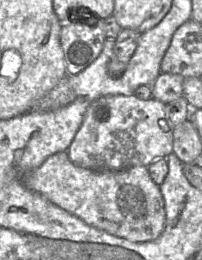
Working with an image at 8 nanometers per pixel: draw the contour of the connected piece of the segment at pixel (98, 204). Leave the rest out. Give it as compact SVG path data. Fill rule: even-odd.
M63 151L48 157L38 168L23 173L20 176L20 180L27 189L42 195L56 206L77 216L88 225L132 242L155 240L165 228L165 202L159 185L152 180L146 166L137 166L120 171L91 170L72 163L67 152Z

